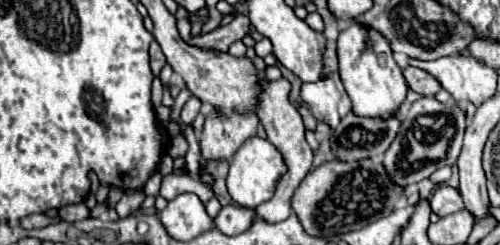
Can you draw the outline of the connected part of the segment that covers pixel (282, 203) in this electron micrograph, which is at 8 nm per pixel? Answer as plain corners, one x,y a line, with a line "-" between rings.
278,79
274,83
272,81
266,83
266,91
260,95
260,107
256,111
260,123
264,125
264,129
268,133
270,143
274,143
274,147
278,147
278,151
286,159
286,167
288,167
286,175
282,175
280,181
278,181
278,185
276,185
274,197
270,201
266,201
266,203
262,203
262,205
256,207
258,217
262,217
268,223
284,221
292,213
290,199
292,199
298,183
302,183
302,179
308,175
308,171
312,167
312,157
314,157
310,145
304,139
304,123
302,123
302,117
300,117
298,109
290,103
290,91
292,91
292,85
290,85
288,79

